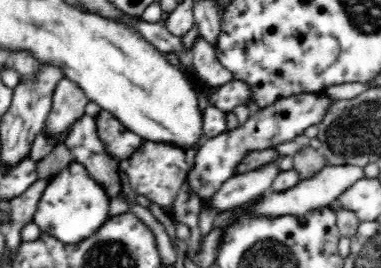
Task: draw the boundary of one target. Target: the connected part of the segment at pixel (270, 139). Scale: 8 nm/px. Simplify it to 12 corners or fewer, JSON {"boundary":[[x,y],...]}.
{"boundary":[[326,91],[279,99],[243,126],[206,139],[188,173],[212,198],[247,150],[272,148],[318,125]]}

